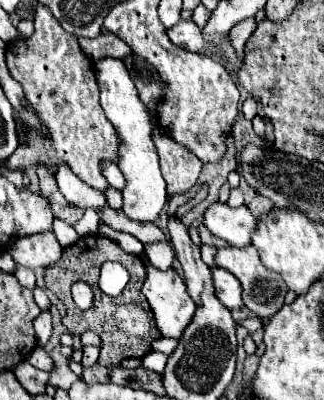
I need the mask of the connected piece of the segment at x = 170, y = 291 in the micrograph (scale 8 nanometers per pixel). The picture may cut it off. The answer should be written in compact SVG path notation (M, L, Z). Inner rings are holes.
M146 266L142 294L154 312L160 336L178 340L196 312L196 304L188 296L184 280L174 270L162 272L154 266Z

